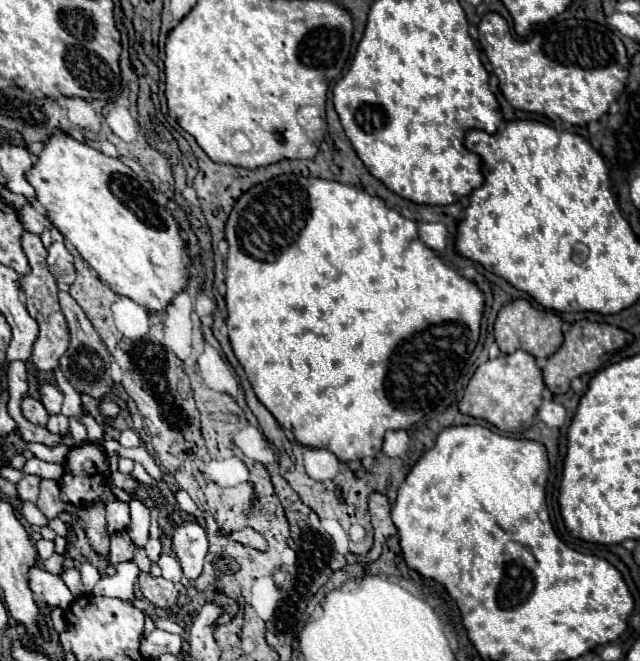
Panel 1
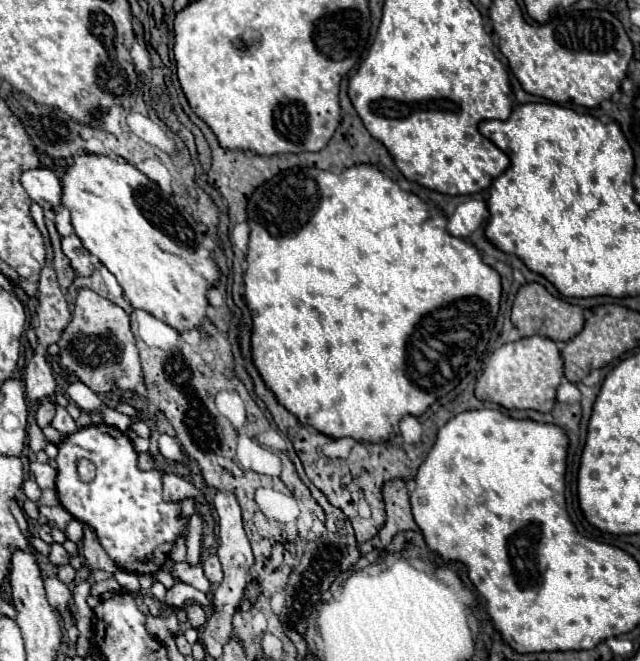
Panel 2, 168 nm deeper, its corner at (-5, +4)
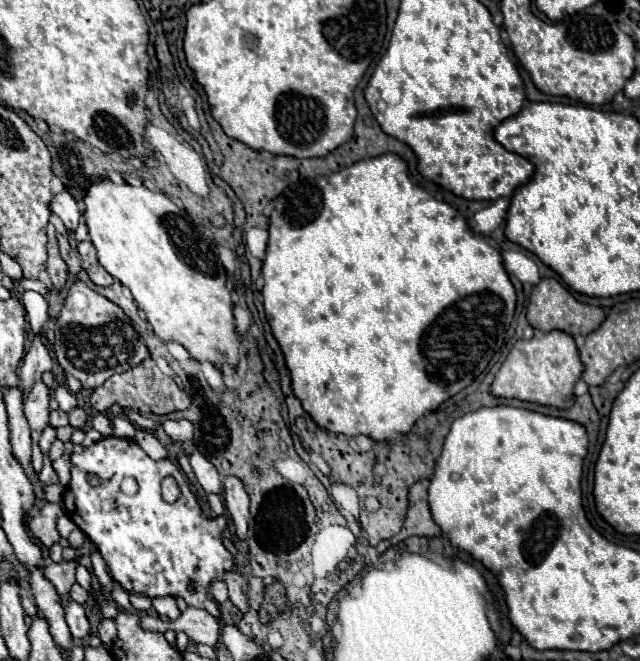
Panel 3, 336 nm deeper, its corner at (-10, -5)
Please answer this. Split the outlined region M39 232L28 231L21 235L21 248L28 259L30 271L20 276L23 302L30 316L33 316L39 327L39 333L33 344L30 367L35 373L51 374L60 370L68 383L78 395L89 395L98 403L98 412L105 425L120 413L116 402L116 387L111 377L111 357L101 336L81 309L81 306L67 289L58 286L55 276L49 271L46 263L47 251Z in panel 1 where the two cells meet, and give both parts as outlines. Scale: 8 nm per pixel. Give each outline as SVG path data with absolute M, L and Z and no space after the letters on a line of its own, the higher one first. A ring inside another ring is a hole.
M28 231L21 235L21 248L28 259L30 271L28 274L20 276L19 283L22 289L23 302L30 316L33 316L39 327L39 333L33 344L33 352L30 358L30 367L35 373L51 374L58 370L59 359L63 356L70 343L69 330L63 315L59 301L59 290L55 276L49 271L46 263L47 251L39 232Z
M61 288L59 290L59 301L68 326L70 343L59 359L58 370L62 372L64 378L73 386L78 395L89 395L89 397L95 399L103 423L109 425L110 421L120 413L120 406L116 402L116 394L113 395L113 389L116 390L116 387L113 377L111 377L110 353L79 303L71 297L67 289Z

